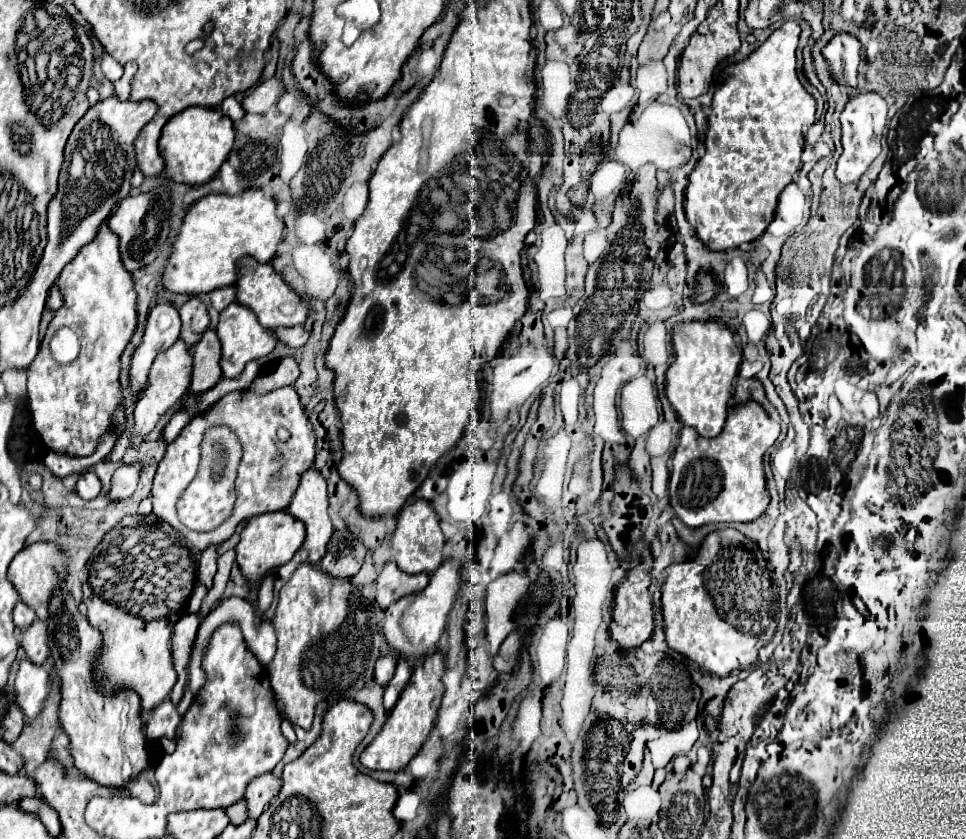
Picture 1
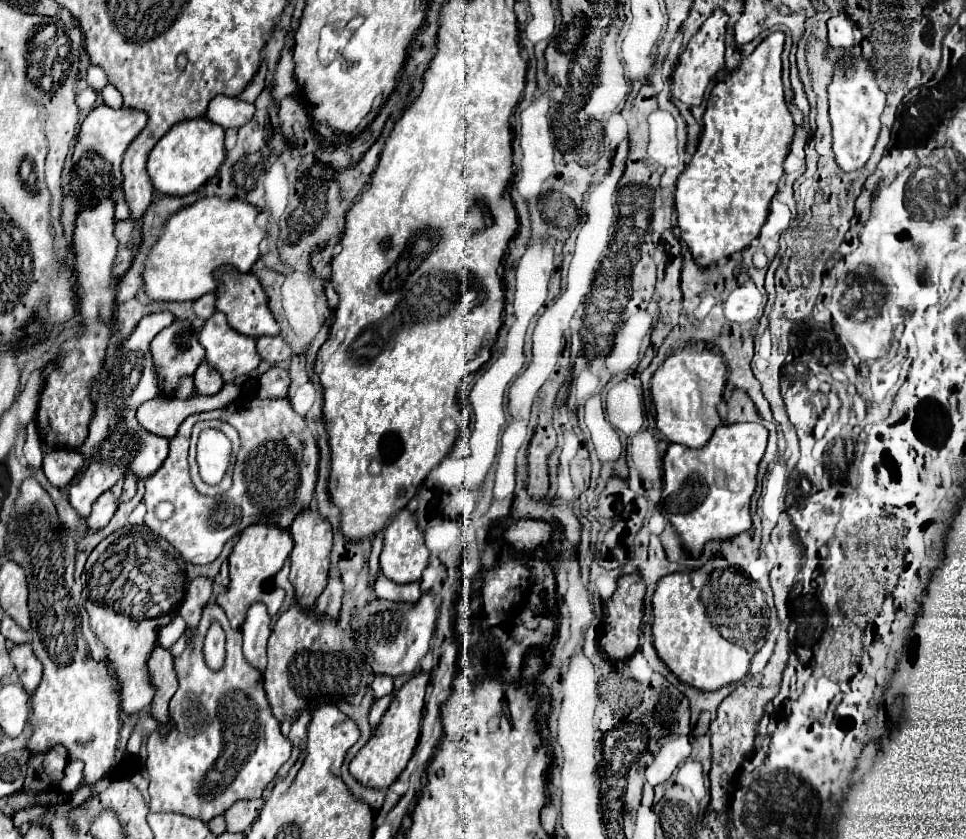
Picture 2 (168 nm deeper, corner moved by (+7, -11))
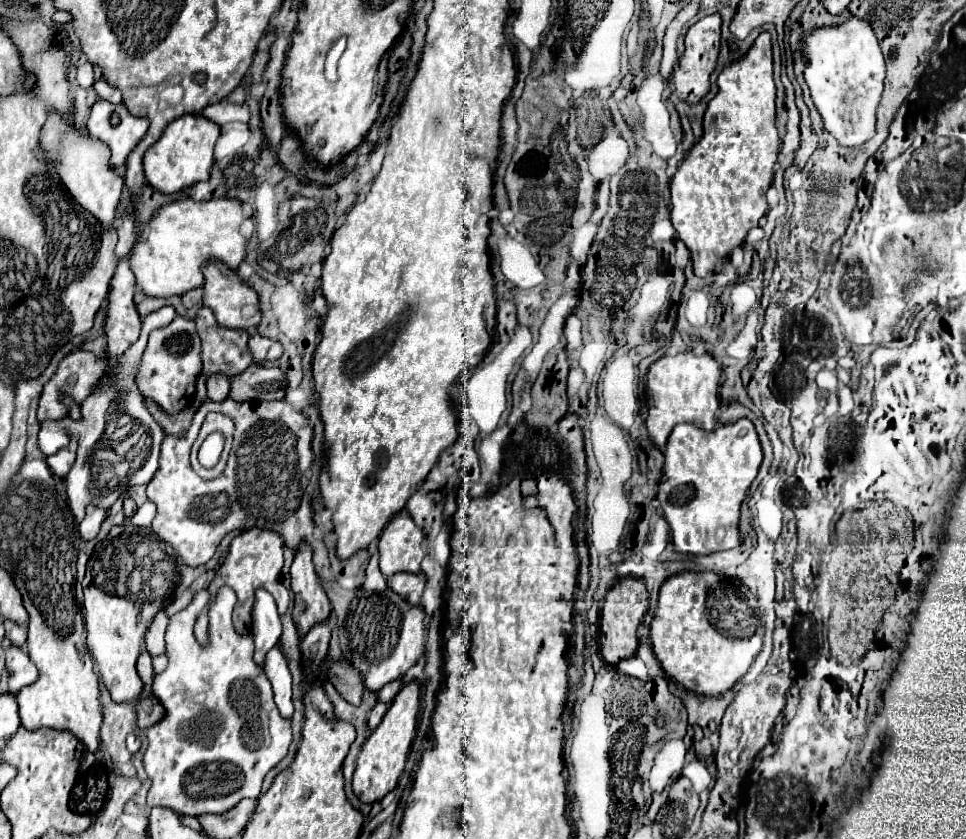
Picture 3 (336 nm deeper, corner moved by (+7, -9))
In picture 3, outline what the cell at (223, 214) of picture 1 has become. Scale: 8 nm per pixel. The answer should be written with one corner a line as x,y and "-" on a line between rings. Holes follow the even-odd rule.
179,199
163,205
141,229
131,255
131,271
137,285
149,297
171,297
201,287
201,265
209,259
221,259
229,269
237,269
237,265
245,259
247,245
247,239
239,233
243,221
245,215
241,201

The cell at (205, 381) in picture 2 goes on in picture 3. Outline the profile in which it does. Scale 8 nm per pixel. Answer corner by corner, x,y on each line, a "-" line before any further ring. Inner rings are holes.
211,375
207,379
207,397
211,401
225,401
229,395
229,377

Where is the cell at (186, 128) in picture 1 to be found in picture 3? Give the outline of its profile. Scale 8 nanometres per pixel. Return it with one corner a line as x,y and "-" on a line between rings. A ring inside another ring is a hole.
183,115
165,127
161,139
145,151
143,167
147,183
161,193
177,193
199,181
207,181
213,167
213,147
219,137
219,125
203,115

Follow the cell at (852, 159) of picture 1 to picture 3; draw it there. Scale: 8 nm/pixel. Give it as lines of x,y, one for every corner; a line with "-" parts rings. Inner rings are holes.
849,17
845,23
815,27
811,33
805,33
801,53
805,59
805,83
809,85
815,107
819,109
825,129
841,143
841,145
863,145
875,133
875,111
883,93
885,79
885,59
875,37
875,31
867,19

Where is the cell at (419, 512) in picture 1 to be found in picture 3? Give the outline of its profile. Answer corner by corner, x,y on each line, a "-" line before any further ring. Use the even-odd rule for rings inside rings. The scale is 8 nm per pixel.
407,511
397,513
379,537
379,567
389,579
393,573
419,573
425,551
421,547
423,531
413,523

